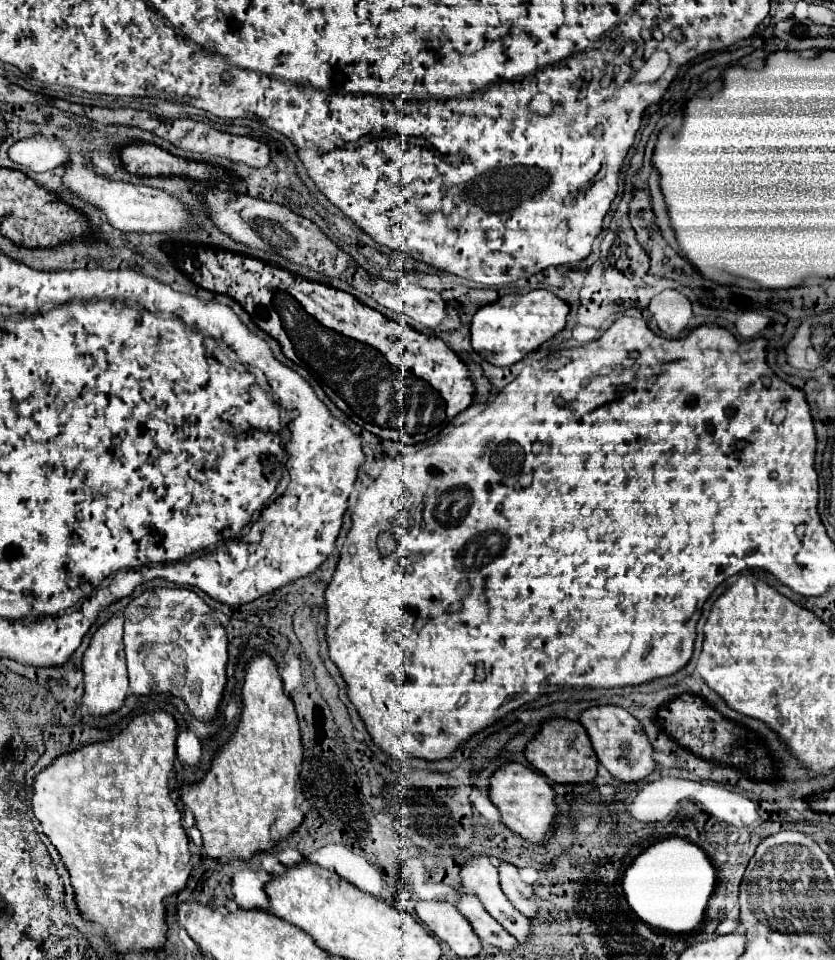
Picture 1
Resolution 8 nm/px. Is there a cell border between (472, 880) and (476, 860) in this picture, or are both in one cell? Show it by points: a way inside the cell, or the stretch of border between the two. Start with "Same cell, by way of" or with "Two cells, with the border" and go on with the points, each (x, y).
Same cell, by way of (473, 870)

